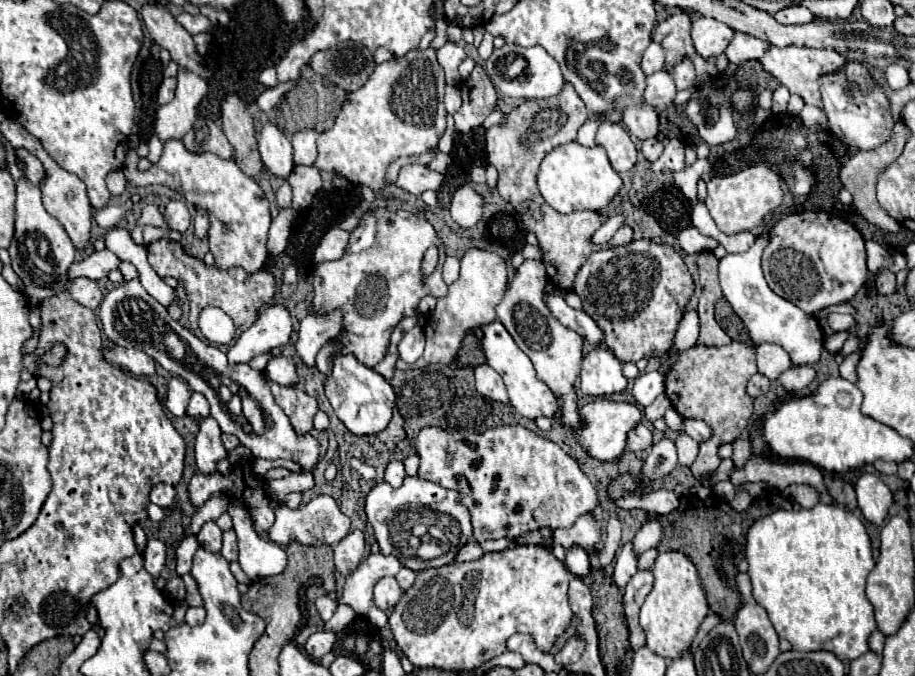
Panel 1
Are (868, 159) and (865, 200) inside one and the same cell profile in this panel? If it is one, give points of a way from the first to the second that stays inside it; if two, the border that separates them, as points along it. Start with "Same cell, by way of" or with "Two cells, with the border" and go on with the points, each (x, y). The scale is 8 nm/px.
Same cell, by way of (858, 180)

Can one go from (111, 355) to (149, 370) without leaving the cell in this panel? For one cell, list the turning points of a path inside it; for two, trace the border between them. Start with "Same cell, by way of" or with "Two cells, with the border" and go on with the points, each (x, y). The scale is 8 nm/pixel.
Same cell, by way of (130, 361)

